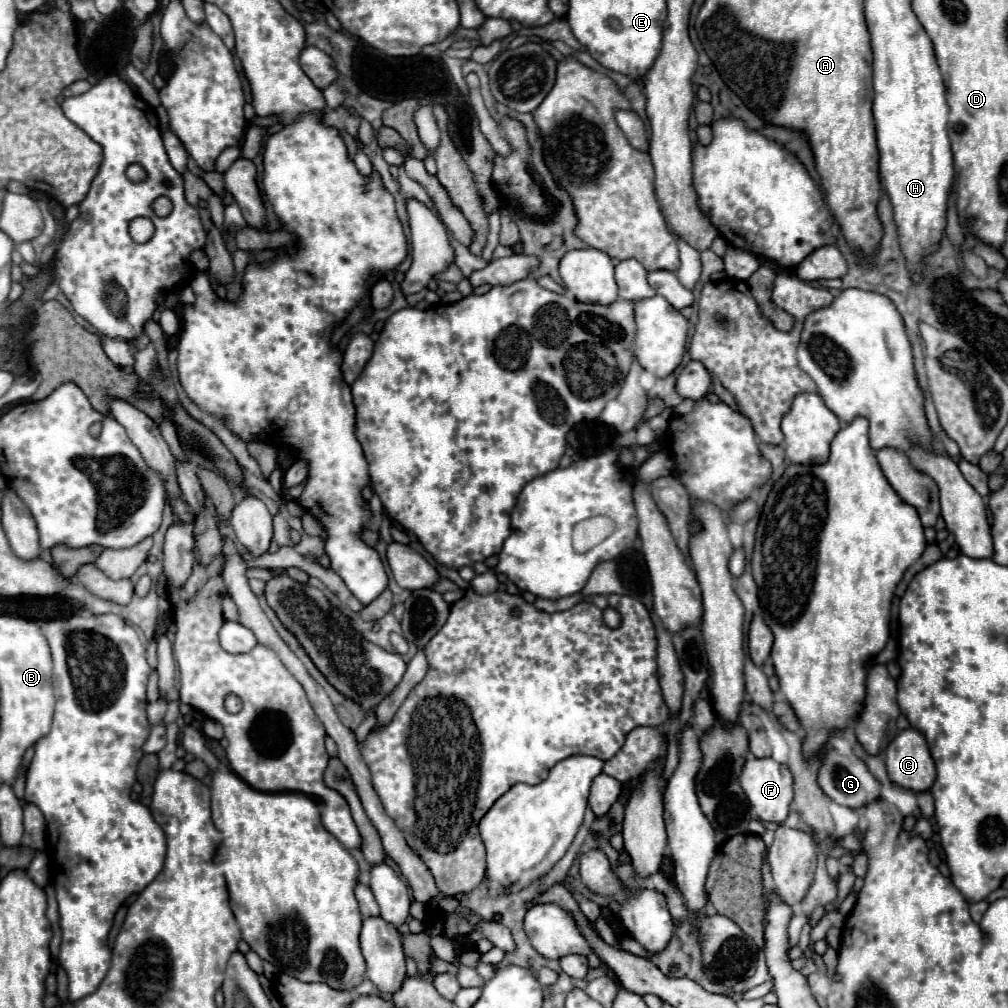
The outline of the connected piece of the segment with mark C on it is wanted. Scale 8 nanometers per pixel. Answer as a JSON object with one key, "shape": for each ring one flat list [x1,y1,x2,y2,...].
{"shape":[[916,729,898,733,886,749,886,771,894,785,914,793,928,791,936,779,936,767,926,739]]}

